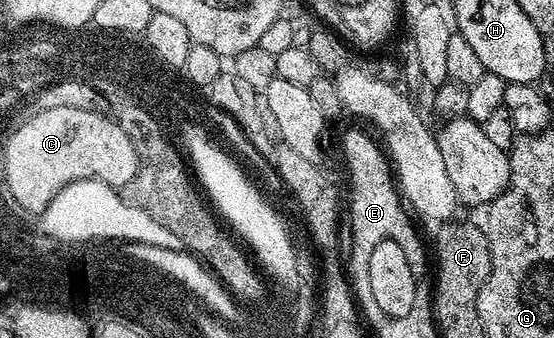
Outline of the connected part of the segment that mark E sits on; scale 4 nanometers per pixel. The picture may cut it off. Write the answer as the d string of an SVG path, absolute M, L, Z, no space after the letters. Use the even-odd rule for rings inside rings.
M349 131L341 139L341 155L345 158L345 167L349 170L349 265L347 261L347 280L352 288L354 300L367 295L367 287L371 287L371 277L367 277L367 265L375 245L379 241L390 239L403 249L407 261L415 269L424 268L425 251L427 255L427 243L417 236L413 223L409 220L410 212L399 194L398 185L395 182L394 172L391 170L390 160L383 150L382 144L372 139L365 131Z

